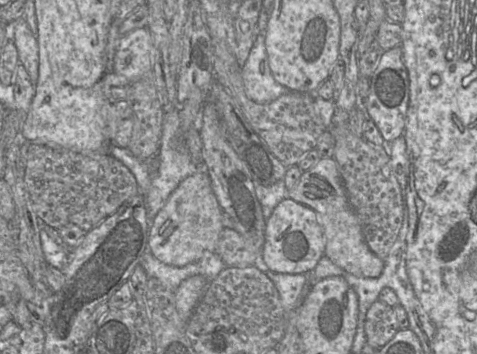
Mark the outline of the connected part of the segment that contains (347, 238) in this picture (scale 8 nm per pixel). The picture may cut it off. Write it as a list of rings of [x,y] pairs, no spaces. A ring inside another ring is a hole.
[[[322,157],[314,166],[303,171],[297,185],[288,191],[288,197],[310,207],[318,215],[326,238],[324,256],[358,277],[379,277],[382,274],[385,264],[365,241],[361,221],[348,201],[338,165],[333,158]]]

